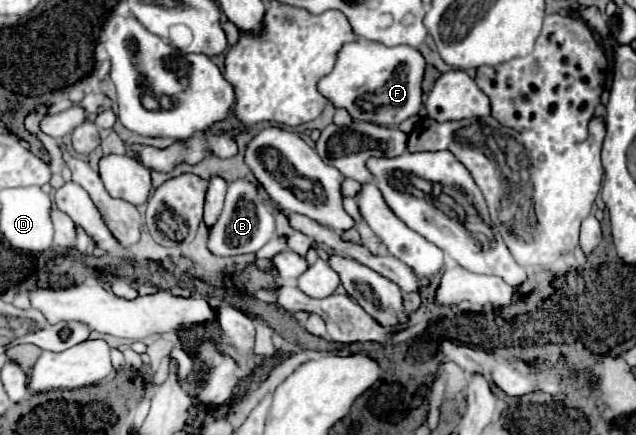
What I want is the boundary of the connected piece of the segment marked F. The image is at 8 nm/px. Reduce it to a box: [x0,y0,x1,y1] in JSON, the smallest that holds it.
[317,38,425,126]

